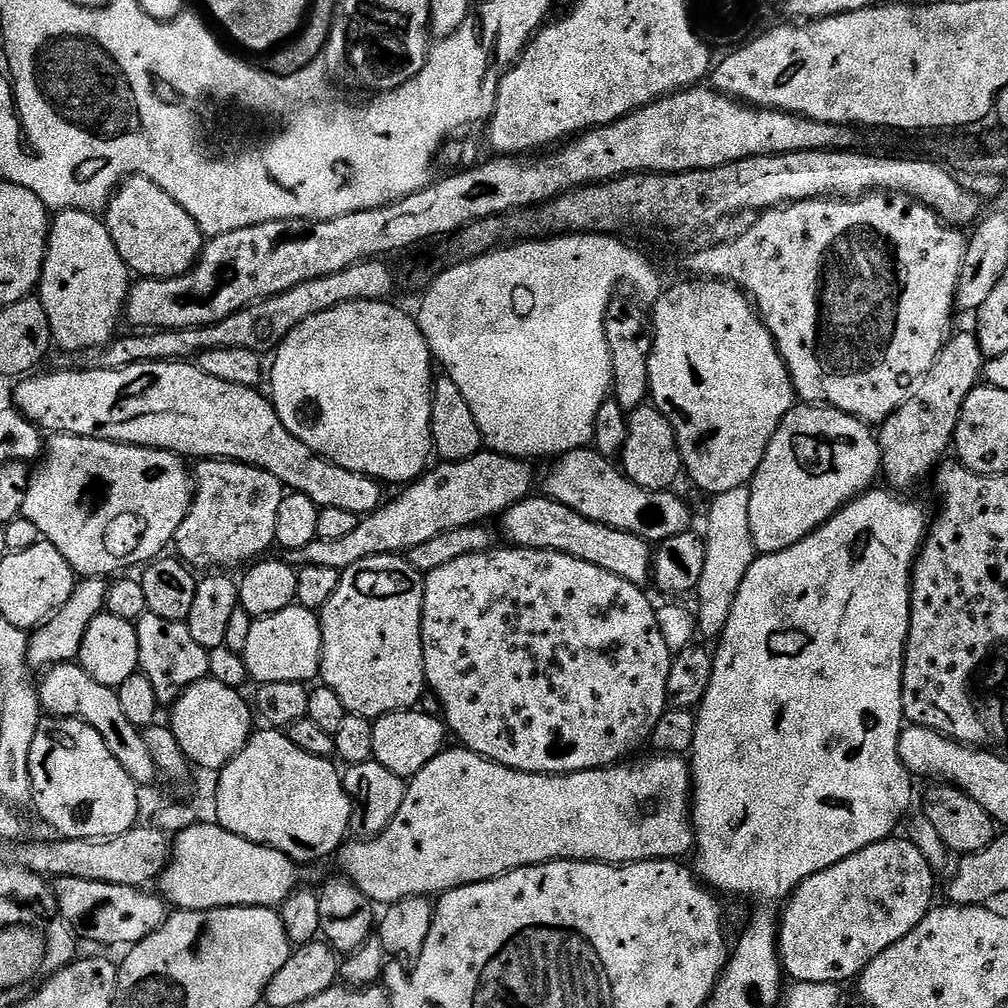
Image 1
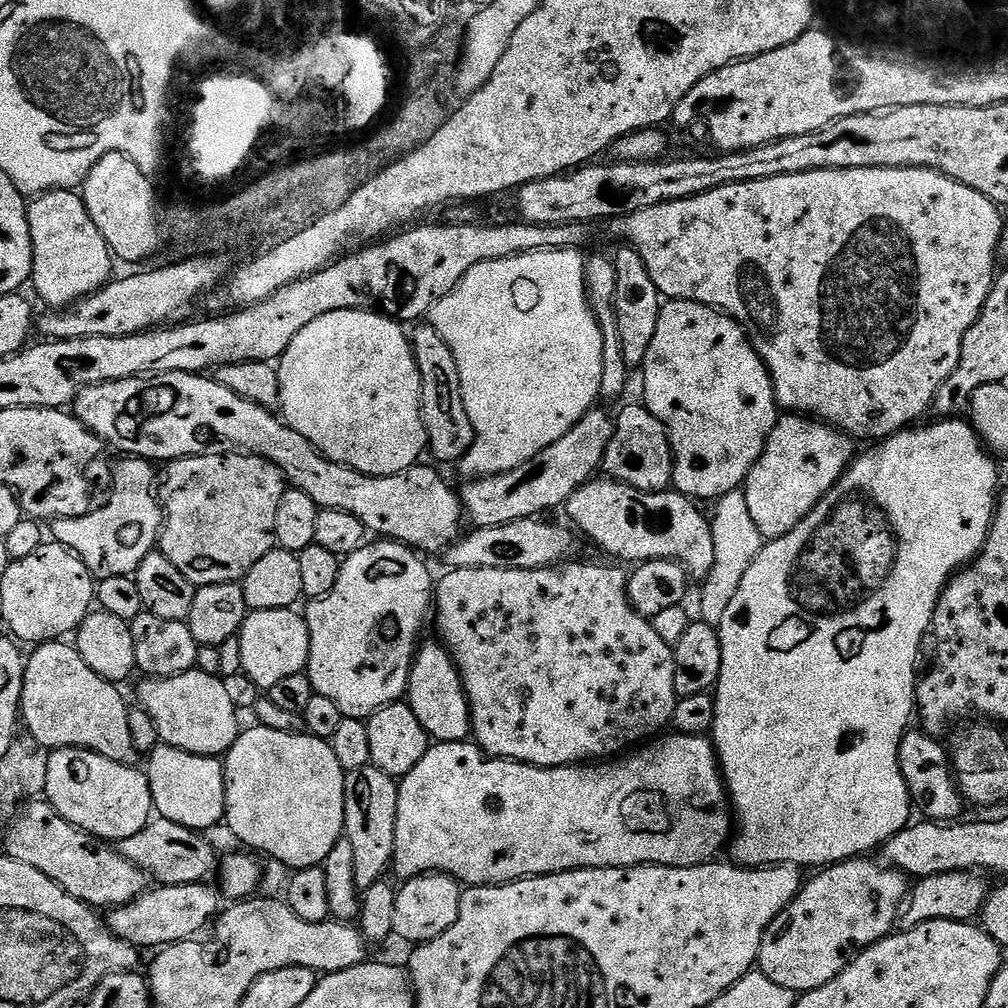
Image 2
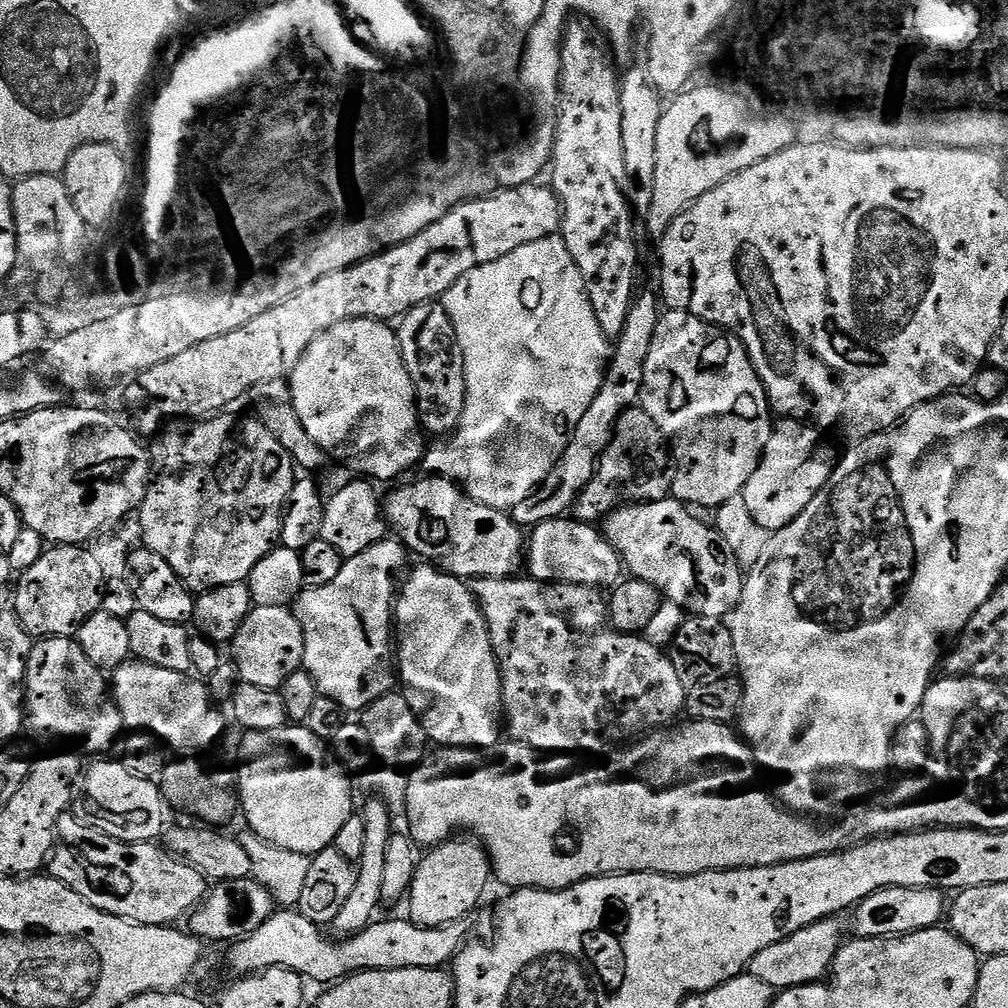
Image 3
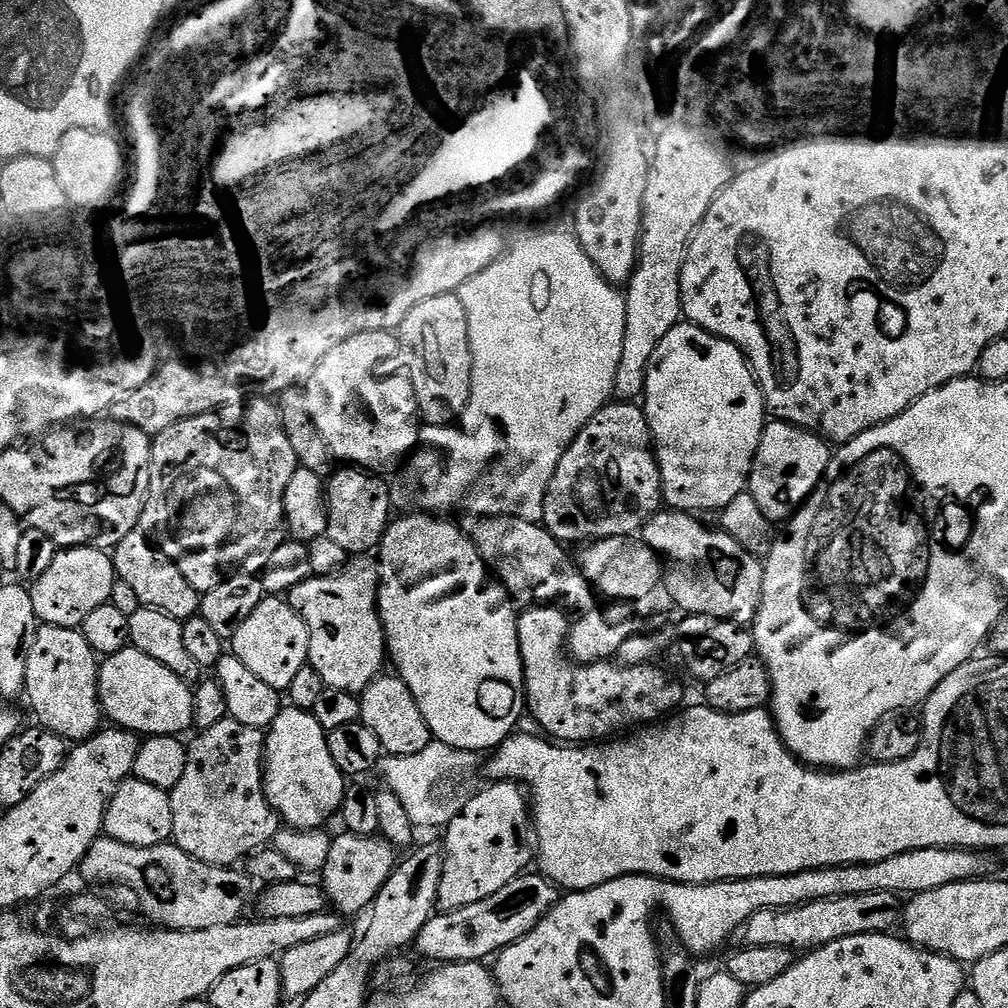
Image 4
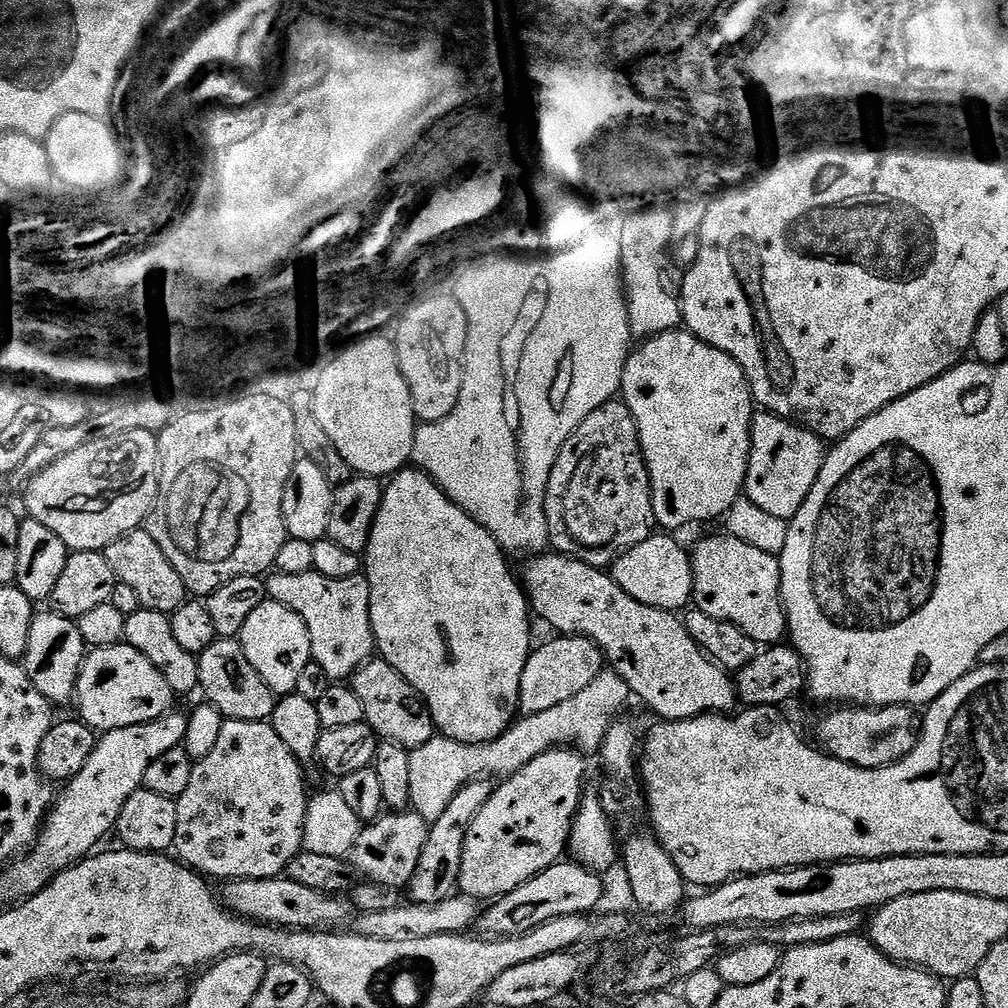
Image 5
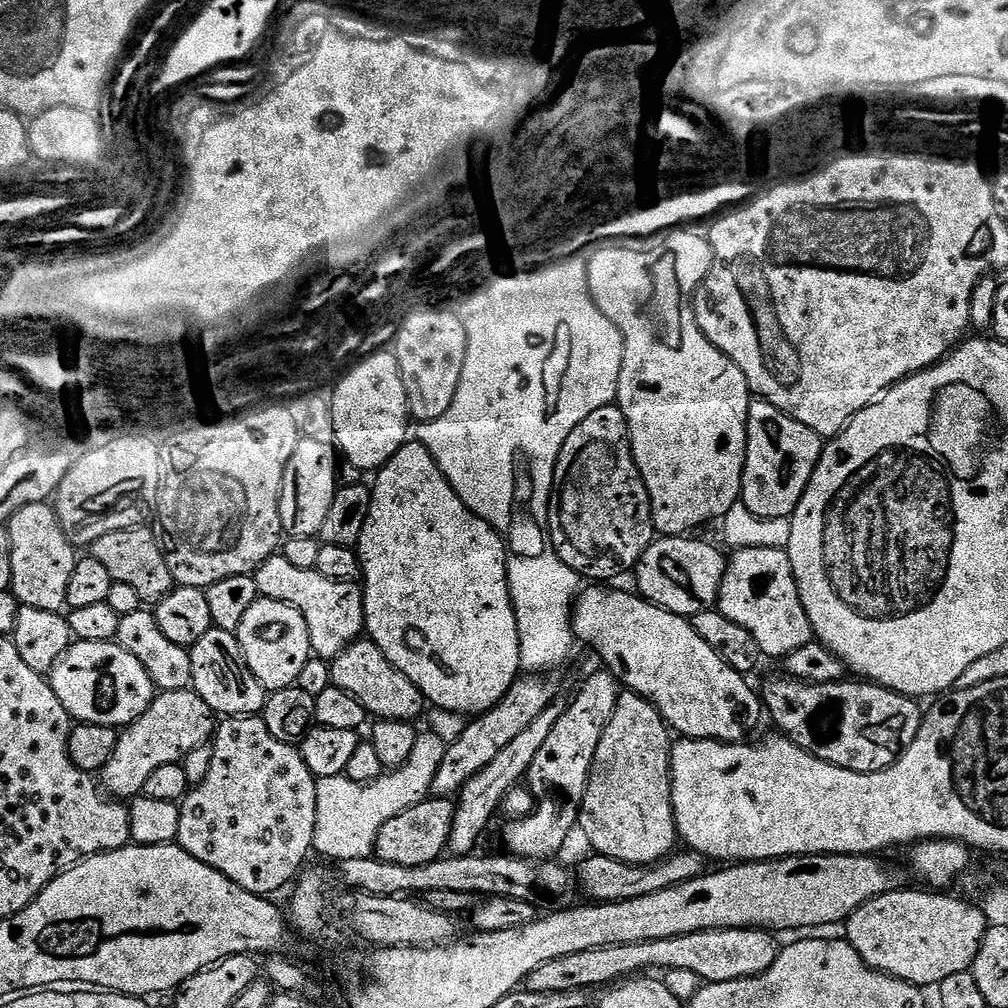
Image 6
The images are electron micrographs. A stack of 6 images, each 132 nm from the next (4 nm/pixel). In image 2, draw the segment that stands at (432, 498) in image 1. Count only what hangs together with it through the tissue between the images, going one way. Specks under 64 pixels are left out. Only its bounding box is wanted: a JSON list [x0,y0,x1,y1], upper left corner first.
[459,406,615,528]

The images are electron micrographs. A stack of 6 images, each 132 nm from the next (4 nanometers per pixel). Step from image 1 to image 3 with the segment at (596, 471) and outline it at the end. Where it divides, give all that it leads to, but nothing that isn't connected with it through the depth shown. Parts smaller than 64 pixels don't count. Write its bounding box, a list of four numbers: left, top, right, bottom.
[602,498,746,620]

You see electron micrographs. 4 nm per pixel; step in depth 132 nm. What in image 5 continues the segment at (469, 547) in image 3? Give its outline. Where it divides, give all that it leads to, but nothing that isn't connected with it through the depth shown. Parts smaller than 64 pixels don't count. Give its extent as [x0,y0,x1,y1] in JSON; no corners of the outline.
[522,550,737,720]

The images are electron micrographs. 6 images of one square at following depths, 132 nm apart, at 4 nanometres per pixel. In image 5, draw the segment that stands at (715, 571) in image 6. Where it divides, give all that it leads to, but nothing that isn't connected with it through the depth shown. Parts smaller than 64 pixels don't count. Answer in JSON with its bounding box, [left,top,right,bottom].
[610,534,694,614]

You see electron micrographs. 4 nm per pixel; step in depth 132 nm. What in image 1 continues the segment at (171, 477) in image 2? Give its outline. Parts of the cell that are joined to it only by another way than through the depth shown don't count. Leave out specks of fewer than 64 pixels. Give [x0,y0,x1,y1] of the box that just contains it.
[175,458,286,570]

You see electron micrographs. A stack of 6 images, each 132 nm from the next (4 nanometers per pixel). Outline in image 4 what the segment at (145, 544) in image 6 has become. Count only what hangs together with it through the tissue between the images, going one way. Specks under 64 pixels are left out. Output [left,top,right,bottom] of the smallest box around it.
[110,530,201,622]

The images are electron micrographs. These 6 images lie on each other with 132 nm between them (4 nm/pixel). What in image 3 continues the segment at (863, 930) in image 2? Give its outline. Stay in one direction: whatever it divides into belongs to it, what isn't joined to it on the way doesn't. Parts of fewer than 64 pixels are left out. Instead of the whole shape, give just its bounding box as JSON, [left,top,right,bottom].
[748,918,845,990]

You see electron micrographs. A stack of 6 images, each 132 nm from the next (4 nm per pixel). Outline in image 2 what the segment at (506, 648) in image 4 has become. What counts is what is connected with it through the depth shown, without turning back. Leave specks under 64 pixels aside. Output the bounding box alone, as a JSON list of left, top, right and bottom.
[406,643,472,744]

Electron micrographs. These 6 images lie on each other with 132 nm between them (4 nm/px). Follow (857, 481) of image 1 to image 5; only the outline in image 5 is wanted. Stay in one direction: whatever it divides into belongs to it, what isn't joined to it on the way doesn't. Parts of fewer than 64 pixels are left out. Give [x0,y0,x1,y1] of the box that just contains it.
[744,411,825,522]

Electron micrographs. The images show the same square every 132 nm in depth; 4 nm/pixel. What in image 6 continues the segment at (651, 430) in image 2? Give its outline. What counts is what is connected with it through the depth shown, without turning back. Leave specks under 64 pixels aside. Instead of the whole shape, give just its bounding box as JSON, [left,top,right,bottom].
[548,403,654,582]

